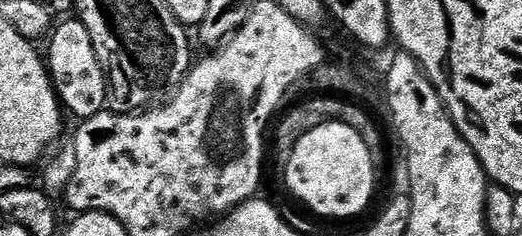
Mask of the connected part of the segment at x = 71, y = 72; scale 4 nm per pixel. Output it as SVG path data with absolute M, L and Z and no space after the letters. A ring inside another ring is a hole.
M63 18L54 25L49 37L45 63L51 74L51 83L55 85L55 93L59 96L59 103L68 113L79 116L85 121L90 116L96 116L104 111L109 104L109 89L107 75L103 73L101 62L97 58L97 50L93 50L93 38L89 38L89 30L78 18Z

